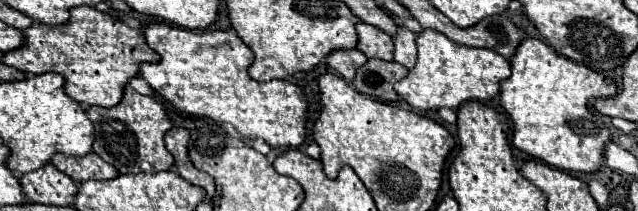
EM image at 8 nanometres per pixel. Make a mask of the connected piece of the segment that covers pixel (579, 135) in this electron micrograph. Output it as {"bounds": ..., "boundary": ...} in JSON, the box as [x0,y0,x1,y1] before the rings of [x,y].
{"bounds":[500,39,616,171],"boundary":[[[524,39],[510,63],[512,75],[500,83],[500,103],[514,123],[514,147],[562,171],[600,171],[604,147],[612,141],[612,133],[602,115],[594,111],[592,101],[614,97],[616,83],[558,55],[540,39]]]}

